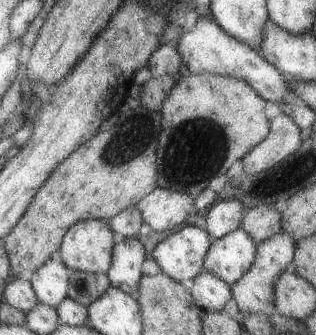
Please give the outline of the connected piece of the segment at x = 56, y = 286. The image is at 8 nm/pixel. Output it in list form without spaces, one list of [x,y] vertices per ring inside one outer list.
[[[50,259],[28,276],[38,303],[57,308],[67,298],[68,277],[72,273],[72,269],[64,267],[60,261]]]

